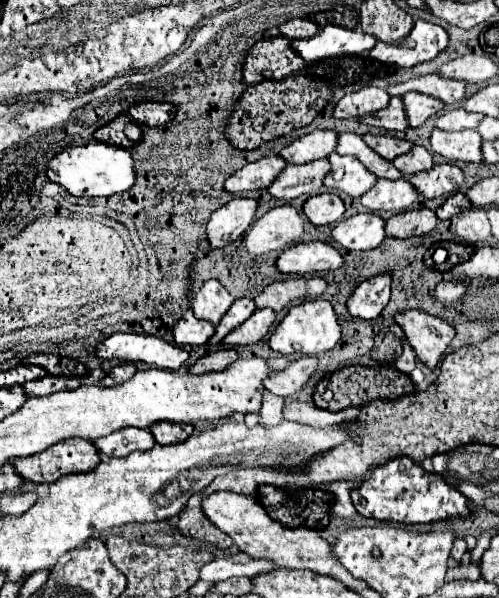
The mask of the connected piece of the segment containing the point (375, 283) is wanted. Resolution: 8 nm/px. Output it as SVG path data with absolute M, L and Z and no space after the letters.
M390 274L374 276L362 282L348 298L348 312L352 318L374 320L390 300Z

